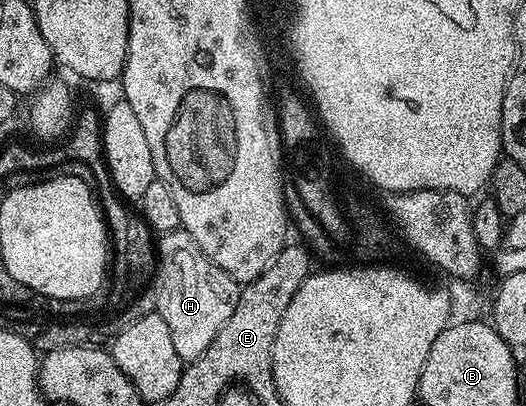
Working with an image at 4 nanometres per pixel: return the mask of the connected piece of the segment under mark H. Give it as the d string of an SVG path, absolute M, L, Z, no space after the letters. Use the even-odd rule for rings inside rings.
M185 230L164 232L156 240L156 244L156 314L161 315L163 321L167 321L167 329L171 329L171 342L175 345L175 353L179 353L182 361L192 361L207 353L207 345L215 341L215 333L219 333L227 317L235 313L241 287L236 279L223 273L219 265L206 257L203 249L195 245L195 241Z

